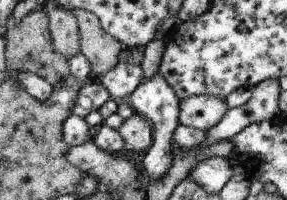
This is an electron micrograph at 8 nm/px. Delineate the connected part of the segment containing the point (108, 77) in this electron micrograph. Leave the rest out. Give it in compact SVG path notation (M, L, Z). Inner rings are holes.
M118 60L115 68L111 68L107 74L103 74L101 84L107 88L111 99L116 102L127 101L133 91L144 80L143 70L139 64L130 64Z

